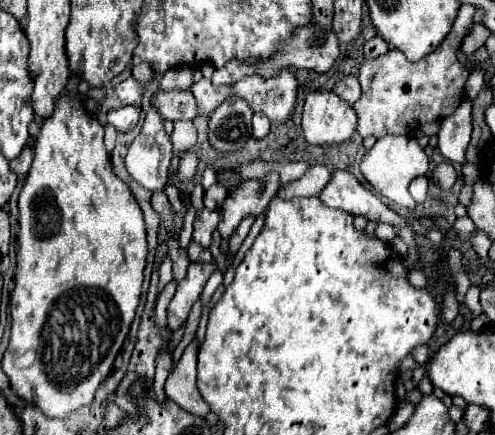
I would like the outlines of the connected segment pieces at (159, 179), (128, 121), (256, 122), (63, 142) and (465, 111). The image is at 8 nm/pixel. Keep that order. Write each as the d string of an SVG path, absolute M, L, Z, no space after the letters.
M153 108L153 110L149 110L149 114L147 114L147 118L145 118L145 124L143 124L143 128L141 128L141 134L133 140L133 144L131 144L131 148L129 148L129 154L127 154L127 158L125 158L125 164L127 164L129 174L131 174L141 186L145 186L145 188L151 190L151 192L155 190L151 202L153 202L153 208L159 212L161 220L169 226L169 232L171 232L171 228L173 228L173 210L169 208L169 200L167 200L163 188L165 188L165 184L167 184L171 156L173 156L173 142L171 142L171 136L169 136L169 134L165 132L165 128L163 128L163 118L161 118L159 112Z
M123 106L123 108L117 108L117 110L109 110L107 112L107 122L113 124L119 132L127 132L127 130L137 126L139 116L141 116L139 108L135 108L135 106Z
M257 112L253 116L253 136L255 138L265 138L269 134L269 128L271 128L269 118L263 112Z
M63 94L55 106L55 112L47 120L43 120L43 126L41 126L39 136L33 146L33 150L35 150L33 164L31 164L31 170L29 170L25 184L21 188L21 194L19 194L19 236L17 236L15 288L13 288L11 300L9 300L9 304L11 304L11 338L9 338L9 346L1 360L1 368L9 378L11 390L25 402L37 406L49 418L65 418L71 412L93 402L99 384L111 374L113 362L129 334L129 328L131 328L131 322L135 318L135 310L137 310L139 298L141 298L143 270L145 270L145 262L147 262L145 220L143 220L143 212L141 212L133 192L129 190L129 186L115 176L109 154L103 144L103 136L105 136L103 126L91 112L87 112L83 108L83 102L79 98L73 100L69 94Z
M465 100L461 102L461 106L453 112L453 116L449 116L443 126L439 136L439 144L437 148L441 150L441 154L457 164L465 164L465 152L471 140L471 102Z

